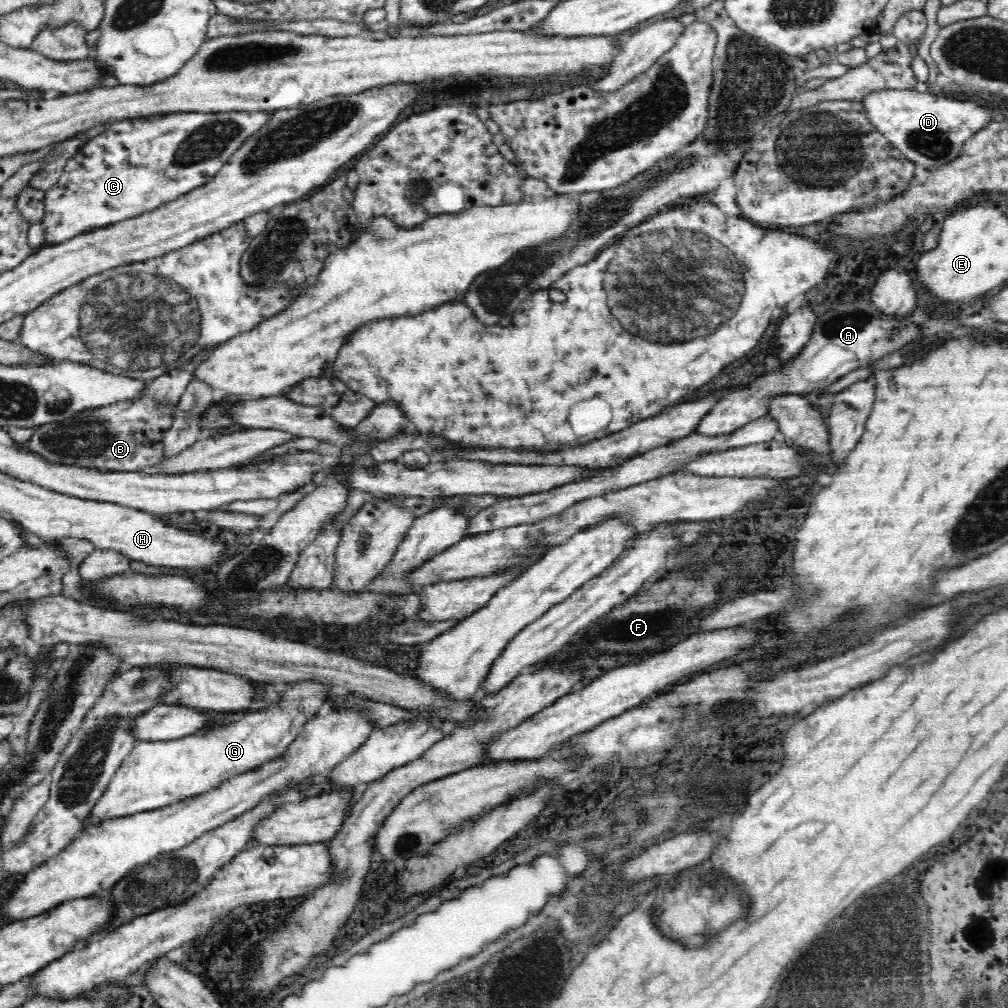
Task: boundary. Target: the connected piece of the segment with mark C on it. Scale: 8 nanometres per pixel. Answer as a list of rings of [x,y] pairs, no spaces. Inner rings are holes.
[[[267,112],[173,113],[161,119],[140,121],[124,119],[107,124],[106,131],[91,138],[64,167],[61,178],[44,196],[42,246],[61,243],[73,236],[92,232],[111,224],[137,217],[188,194],[212,181],[242,142],[270,120]]]

